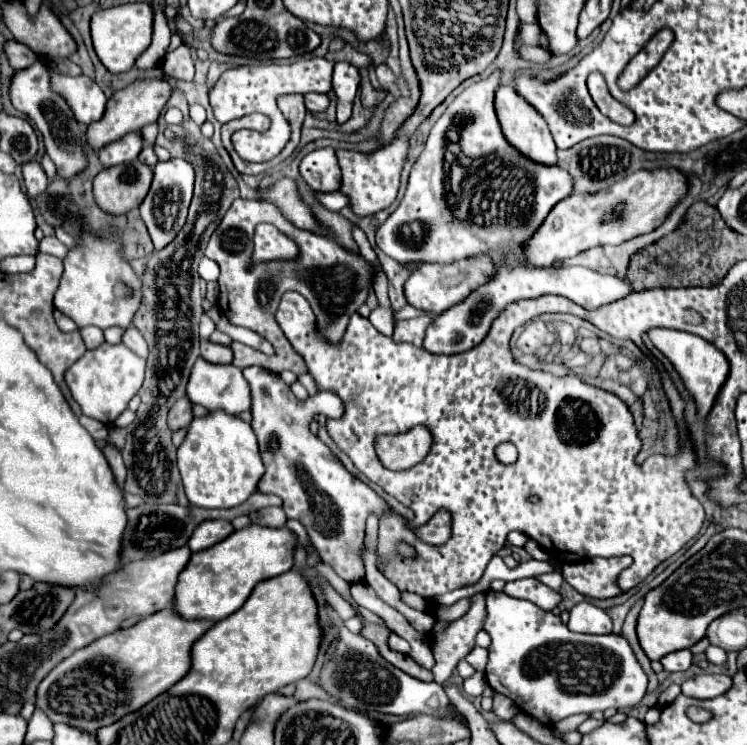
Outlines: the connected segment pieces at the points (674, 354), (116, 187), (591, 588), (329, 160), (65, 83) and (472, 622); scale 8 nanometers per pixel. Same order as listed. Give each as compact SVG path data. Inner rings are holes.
M654 327L648 331L652 343L672 361L672 365L676 367L676 371L680 373L684 385L688 387L688 391L694 395L696 405L698 405L698 413L704 417L710 413L724 381L728 379L730 373L730 365L724 353L720 353L712 343L704 341L698 335L686 333L686 331L678 331L678 329L666 329L666 327Z
M134 159L130 163L102 169L94 179L94 197L104 211L120 215L144 201L150 183L152 169Z
M594 557L562 567L564 579L582 595L592 599L610 599L622 595L618 575L632 565L632 557Z
M332 147L308 153L300 163L300 173L318 193L334 193L340 189L342 175Z
M50 71L50 75L52 75L52 89L64 95L78 121L96 123L96 119L102 119L108 99L90 77L86 75L64 77L54 71Z
M478 593L472 597L470 609L464 617L458 621L448 623L444 631L432 633L432 653L436 659L436 665L432 667L434 681L446 683L452 675L458 661L462 661L472 649L474 649L474 637L482 629L484 623L484 593Z

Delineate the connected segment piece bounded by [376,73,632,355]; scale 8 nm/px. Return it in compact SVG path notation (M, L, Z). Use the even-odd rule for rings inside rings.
M500 73L490 75L484 81L470 85L462 91L444 111L444 115L432 127L424 151L416 159L408 179L408 191L400 201L398 209L378 227L376 245L398 263L450 263L454 259L464 259L480 253L490 253L496 263L496 275L486 285L472 291L462 303L450 307L448 311L434 317L430 327L426 329L424 349L436 355L456 355L476 347L488 333L492 319L512 301L518 299L536 299L540 295L552 293L560 295L582 305L584 309L598 309L620 297L632 293L632 285L626 279L620 279L610 273L598 273L586 267L548 267L548 269L532 269L520 267L520 243L540 227L546 219L548 211L568 197L574 189L574 181L570 173L560 167L536 167L536 163L528 163L522 155L516 155L508 143L504 143L504 135L500 135L500 123L494 113L494 91L498 87Z

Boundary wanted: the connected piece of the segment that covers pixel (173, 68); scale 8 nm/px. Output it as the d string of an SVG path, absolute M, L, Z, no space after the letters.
M182 43L178 49L166 53L162 69L164 69L164 75L168 75L168 77L176 77L182 81L193 81L195 67L190 59L190 45Z

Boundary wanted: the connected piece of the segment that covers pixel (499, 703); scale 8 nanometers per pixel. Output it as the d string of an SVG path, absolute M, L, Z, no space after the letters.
M494 695L492 713L494 713L496 717L500 717L502 721L512 721L512 719L520 713L520 709L518 709L508 697L504 697L504 695Z

